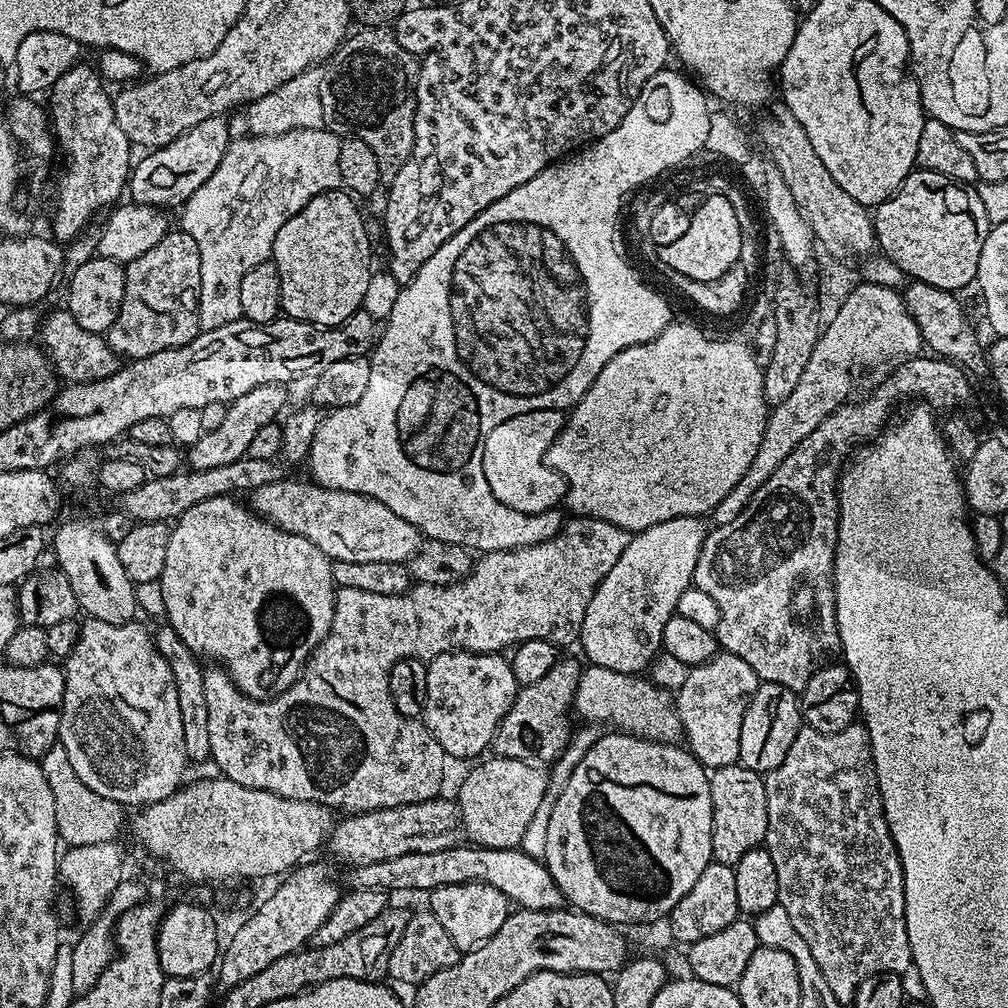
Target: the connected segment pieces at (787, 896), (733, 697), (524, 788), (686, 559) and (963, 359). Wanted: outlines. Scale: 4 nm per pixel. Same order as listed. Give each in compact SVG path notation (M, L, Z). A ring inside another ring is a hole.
M857 722L846 726L846 730L838 730L838 734L822 734L813 728L801 727L800 733L794 738L789 752L786 753L786 758L782 758L782 766L766 773L764 785L768 815L768 833L764 844L770 858L774 858L774 870L778 870L778 902L784 907L786 914L790 914L790 922L794 922L794 930L798 930L798 934L802 934L802 939L806 941L806 946L810 946L810 954L822 970L822 978L826 978L826 986L830 986L830 994L834 994L840 1005L851 1005L856 999L858 986L867 976L873 976L876 972L899 974L913 965L904 917L904 867L884 817L884 807L880 801L880 791L872 761L870 738L863 723Z
M717 651L704 664L689 667L688 677L675 693L676 713L684 723L686 747L705 769L715 770L737 763L742 742L742 718L761 680L738 654Z
M495 754L473 763L469 768L472 769L465 774L460 793L454 796L463 835L465 832L471 843L482 848L519 846L522 834L526 834L526 826L530 826L530 818L534 818L538 806L542 806L542 794L546 794L548 789L547 771L526 760Z
M679 516L633 535L586 608L579 641L591 665L635 675L652 664L663 645L666 622L675 615L678 598L691 587L694 566L708 533L704 522L697 516Z
M921 280L909 283L903 289L904 304L918 326L923 343L933 348L937 357L943 357L960 365L969 373L983 373L988 367L985 345L980 345L980 336L968 321L956 292L947 292L938 286L930 286ZM908 288L908 289L907 289Z

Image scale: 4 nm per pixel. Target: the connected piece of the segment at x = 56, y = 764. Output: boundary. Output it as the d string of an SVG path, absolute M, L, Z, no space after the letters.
M54 748L45 752L41 757L40 765L54 796L58 837L63 845L74 848L117 839L116 836L124 820L123 805L112 799L102 798L86 787L74 772L63 749Z

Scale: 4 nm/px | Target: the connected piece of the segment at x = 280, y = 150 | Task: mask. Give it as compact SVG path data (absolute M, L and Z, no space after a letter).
M327 127L311 128L310 130L290 130L286 134L278 134L277 136L244 134L241 140L236 140L236 138L229 139L226 154L222 154L222 162L218 162L218 170L214 170L214 174L210 174L210 178L206 178L206 182L202 182L202 186L198 186L198 190L194 190L194 194L190 194L190 198L184 201L182 205L184 213L180 216L179 227L186 234L190 234L190 238L194 238L194 242L198 242L198 254L202 254L200 294L196 309L201 329L207 330L209 328L217 328L218 326L226 326L230 322L241 319L242 278L246 278L246 270L258 266L264 260L271 257L272 247L276 241L278 230L282 230L282 226L291 216L298 214L315 196L320 196L323 192L330 192L341 187L340 175L338 174L338 146L340 141L341 137Z

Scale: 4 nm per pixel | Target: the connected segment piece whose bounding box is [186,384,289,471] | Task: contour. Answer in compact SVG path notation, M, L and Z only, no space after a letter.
M267 384L250 390L250 394L242 394L242 398L233 400L225 407L222 422L214 426L214 430L201 431L200 437L193 442L192 449L186 452L186 460L187 463L188 460L191 463L191 471L214 470L214 466L226 466L229 462L244 459L250 450L250 441L257 436L258 430L273 423L289 407L288 391L285 385Z

